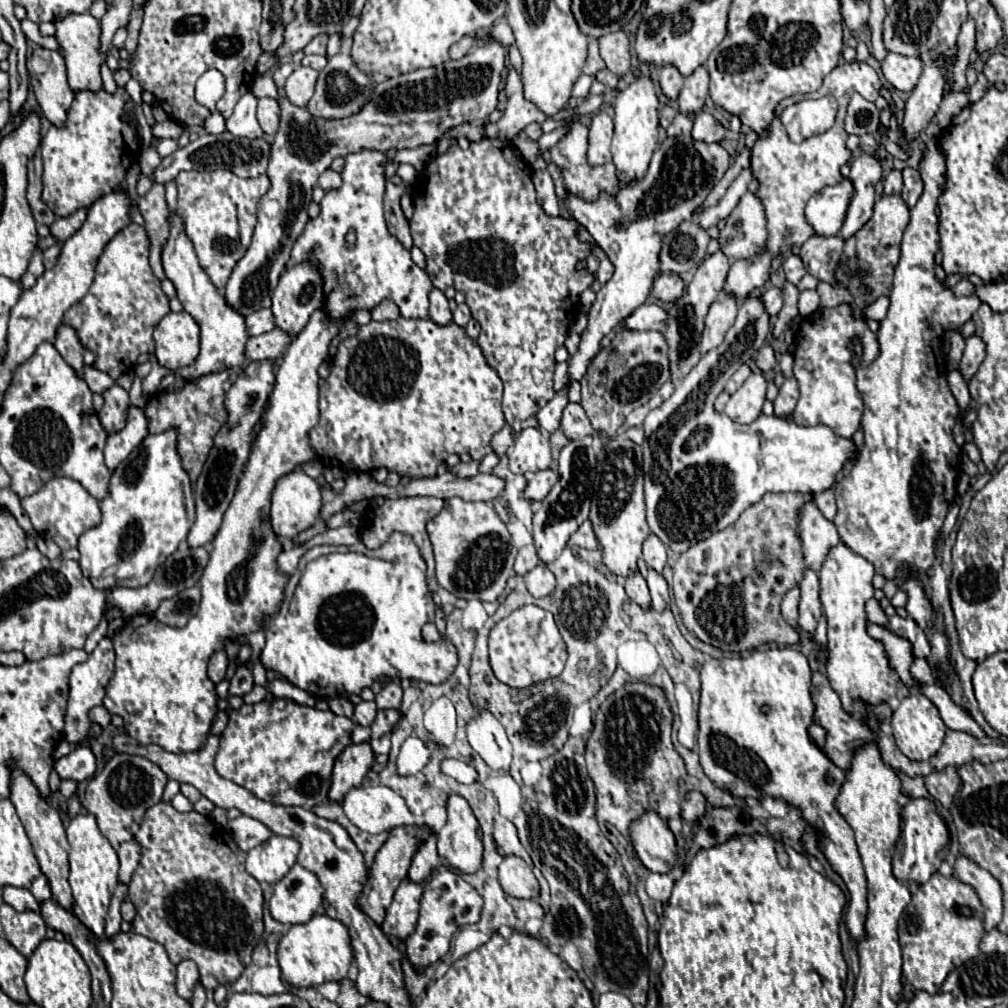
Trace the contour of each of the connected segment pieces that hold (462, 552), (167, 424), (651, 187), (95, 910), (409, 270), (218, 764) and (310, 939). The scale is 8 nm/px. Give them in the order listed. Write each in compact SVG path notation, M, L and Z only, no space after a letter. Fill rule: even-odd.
M449 498L445 502L445 508L427 524L427 532L431 538L433 550L435 550L437 582L441 588L453 592L459 598L465 598L465 600L477 598L483 602L495 602L503 594L505 582L513 574L513 562L517 556L517 548L511 546L511 534L491 504Z
M225 370L219 374L207 374L199 380L189 380L183 390L179 392L159 392L153 396L147 404L147 420L149 420L149 432L159 434L169 428L179 428L179 440L177 450L183 458L183 466L191 480L195 482L201 474L201 466L207 460L207 454L213 446L213 438L219 432L221 424L227 420L225 412L225 392L235 382L235 370Z
M689 136L667 138L653 154L647 176L633 184L623 186L615 196L599 196L599 200L583 200L567 192L563 208L591 234L597 246L607 254L615 272L611 280L597 292L597 300L589 312L589 326L581 336L579 352L569 360L571 380L581 380L587 372L591 358L599 350L603 336L611 330L651 292L653 278L659 274L659 252L663 238L673 232L683 220L697 216L699 206L711 188L723 178L729 168L729 154L721 144L705 144Z
M79 814L71 820L67 828L67 840L71 846L69 862L71 862L71 876L69 884L73 888L75 898L75 914L95 936L103 936L105 930L105 916L109 912L109 904L117 886L117 872L119 872L119 858L109 840L99 832L95 816Z
M395 148L391 152L375 152L375 150L363 150L363 152L353 152L351 156L345 156L345 168L341 172L343 184L341 188L327 190L323 200L319 202L321 212L317 218L307 222L307 228L303 230L303 236L295 240L295 248L291 250L289 262L285 268L293 268L295 264L303 262L313 262L323 276L323 308L327 316L333 320L343 320L349 318L357 310L373 310L381 300L393 300L399 306L399 312L403 318L427 318L429 314L429 292L433 288L429 276L425 270L421 270L413 260L407 248L391 236L385 224L383 216L383 194L385 194L385 166L383 162L391 160L397 154ZM349 230L355 230L357 234L357 246L353 250L345 248L345 234Z
M277 698L273 702L263 700L253 706L243 704L239 710L229 710L229 722L221 732L221 746L215 758L215 768L219 776L247 788L261 800L281 806L303 806L309 810L315 804L323 804L327 800L335 758L343 752L345 746L351 744L351 732L351 718L337 716L331 710L301 706L293 700Z
M315 914L307 924L303 926L291 926L289 932L281 938L279 948L279 966L281 974L287 980L287 984L295 988L309 988L319 986L323 982L341 982L347 978L349 966L353 962L353 950L349 946L349 932L339 922L325 914Z

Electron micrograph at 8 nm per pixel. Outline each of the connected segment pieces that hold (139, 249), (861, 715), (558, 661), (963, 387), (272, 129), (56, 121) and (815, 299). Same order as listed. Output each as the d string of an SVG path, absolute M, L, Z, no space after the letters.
M129 224L105 246L105 250L97 262L97 274L95 274L95 280L93 280L89 292L65 312L63 322L73 326L77 330L83 346L89 348L97 356L95 368L101 372L107 372L113 380L117 380L123 372L133 370L133 364L139 354L155 350L153 330L167 312L169 312L169 298L163 294L161 282L153 276L153 272L149 268L149 236L143 226Z
M839 544L829 550L819 576L819 596L823 612L827 618L827 662L825 676L831 688L839 694L843 710L855 720L863 722L869 730L879 730L879 720L869 718L867 706L885 704L891 696L897 694L897 676L889 666L889 656L881 640L875 640L867 634L867 612L865 602L873 598L873 576L875 568L869 560L855 554L845 544Z
M521 606L497 622L489 632L487 646L495 678L513 688L527 688L547 678L559 676L567 660L565 642L555 626L553 614L539 606Z
M959 370L949 372L949 388L951 388L951 392L953 392L953 396L955 396L955 400L961 408L961 414L965 414L965 408L967 408L971 396L969 396L969 390L967 390L967 380Z
M261 98L257 108L257 120L261 124L261 130L273 138L279 128L279 104L273 98Z
M35 48L33 54L27 56L27 72L43 116L53 126L63 126L75 96L67 86L63 56L55 50Z
M803 290L799 294L799 314L807 318L817 308L819 308L819 296L817 296L817 292L815 290Z

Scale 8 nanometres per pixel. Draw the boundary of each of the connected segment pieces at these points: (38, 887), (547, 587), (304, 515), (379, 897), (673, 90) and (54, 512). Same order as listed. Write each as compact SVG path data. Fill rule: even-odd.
M43 874L33 880L33 884L31 884L29 890L31 890L31 894L35 896L35 900L37 900L39 904L51 898L51 888L49 888L49 882L47 882L47 878L45 878Z
M537 566L527 572L525 582L533 598L545 598L555 590L555 576L547 566Z
M295 470L287 476L283 476L275 490L273 490L273 506L271 506L271 524L277 536L281 538L289 538L293 540L299 532L307 530L309 526L315 524L315 520L319 518L323 500L321 500L321 486L307 476L303 470Z
M411 824L407 828L393 828L389 832L389 838L385 840L385 844L379 848L379 852L369 868L369 880L367 880L363 894L361 894L361 900L359 900L363 912L367 916L371 916L375 920L375 924L381 926L381 922L385 920L385 910L393 900L395 888L407 878L407 870L411 866L411 860L413 860L415 852L419 850L419 844L423 844L423 840L427 840L427 836L431 836L431 830L427 826Z
M673 66L663 68L663 70L659 72L659 86L661 86L663 94L665 94L671 102L675 102L675 100L679 98L681 88L683 88L683 76L681 76L681 74L677 72L677 68L673 68Z
M51 478L47 484L43 484L43 488L39 488L39 492L21 498L21 506L37 534L47 540L53 540L61 546L61 550L77 548L79 536L85 530L95 528L101 520L99 502L77 480L71 478Z

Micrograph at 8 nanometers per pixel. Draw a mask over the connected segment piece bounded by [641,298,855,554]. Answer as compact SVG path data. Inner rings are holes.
M747 298L741 306L739 306L739 314L737 314L737 320L735 320L735 324L733 324L733 328L727 332L727 336L725 336L725 340L723 340L723 344L721 346L717 346L717 348L713 348L711 352L707 352L705 356L701 356L701 360L699 360L699 364L683 378L683 382L675 388L675 392L671 394L671 398L669 400L665 400L659 408L655 408L655 410L651 410L649 414L647 414L647 418L645 418L645 422L643 422L643 432L645 432L645 442L641 444L641 448L643 448L643 476L645 476L645 504L647 504L647 510L649 510L649 528L651 528L651 532L665 544L665 546L669 546L673 552L677 552L677 554L683 554L689 546L693 546L695 542L699 542L699 540L705 540L705 538L709 538L711 534L715 534L717 530L723 530L723 528L727 528L729 524L733 524L739 516L741 516L741 512L745 510L745 508L749 508L749 506L753 506L753 504L757 504L759 500L761 500L761 496L765 494L765 492L811 492L811 494L819 494L819 492L825 492L825 490L829 490L831 486L833 486L833 480L835 480L835 474L843 468L843 464L845 464L845 460L847 458L851 458L851 456L855 456L855 448L853 448L853 442L851 440L845 440L845 438L841 438L841 436L835 436L835 432L831 430L831 428L827 428L827 426L813 426L813 428L803 428L803 426L799 426L799 424L795 424L791 418L787 418L787 416L765 416L765 414L761 414L753 424L737 424L737 422L733 422L731 418L727 418L725 414L719 414L715 408L713 408L713 404L715 404L715 398L723 392L723 388L725 388L725 384L727 384L727 380L739 370L739 366L741 364L745 364L745 362L749 362L749 358L753 358L755 356L755 352L765 344L765 338L767 338L767 334L769 334L769 314L765 312L765 308L763 308L763 304L761 304L761 300L759 298Z

